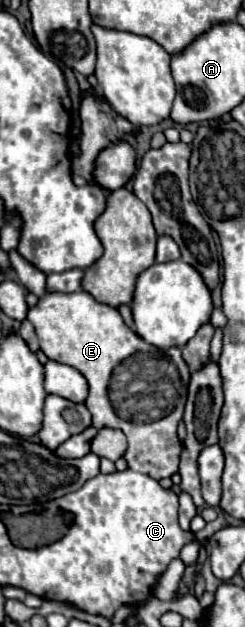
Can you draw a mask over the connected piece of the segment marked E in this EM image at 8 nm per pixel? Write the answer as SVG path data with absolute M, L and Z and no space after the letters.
M86 291L46 293L44 297L38 299L38 303L32 309L28 309L28 321L34 325L40 341L40 349L46 353L48 359L70 365L86 377L90 385L86 407L92 413L92 425L96 429L114 427L124 431L124 435L128 437L128 449L124 453L128 467L132 471L146 473L152 479L172 477L174 473L178 473L182 443L178 439L176 425L184 413L184 403L186 403L188 383L190 383L190 373L188 367L184 365L180 349L172 347L164 351L146 343L124 323L118 309L98 303Z

